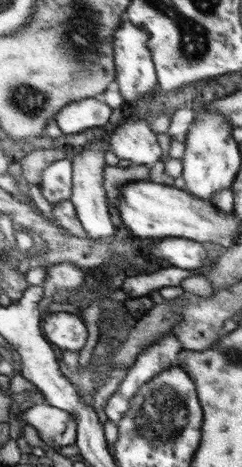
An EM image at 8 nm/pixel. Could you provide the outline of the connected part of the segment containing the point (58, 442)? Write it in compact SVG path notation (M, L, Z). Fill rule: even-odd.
M31 391L27 395L27 407L21 414L21 419L35 427L46 445L55 450L78 444L77 417L65 409L46 408L41 393Z

